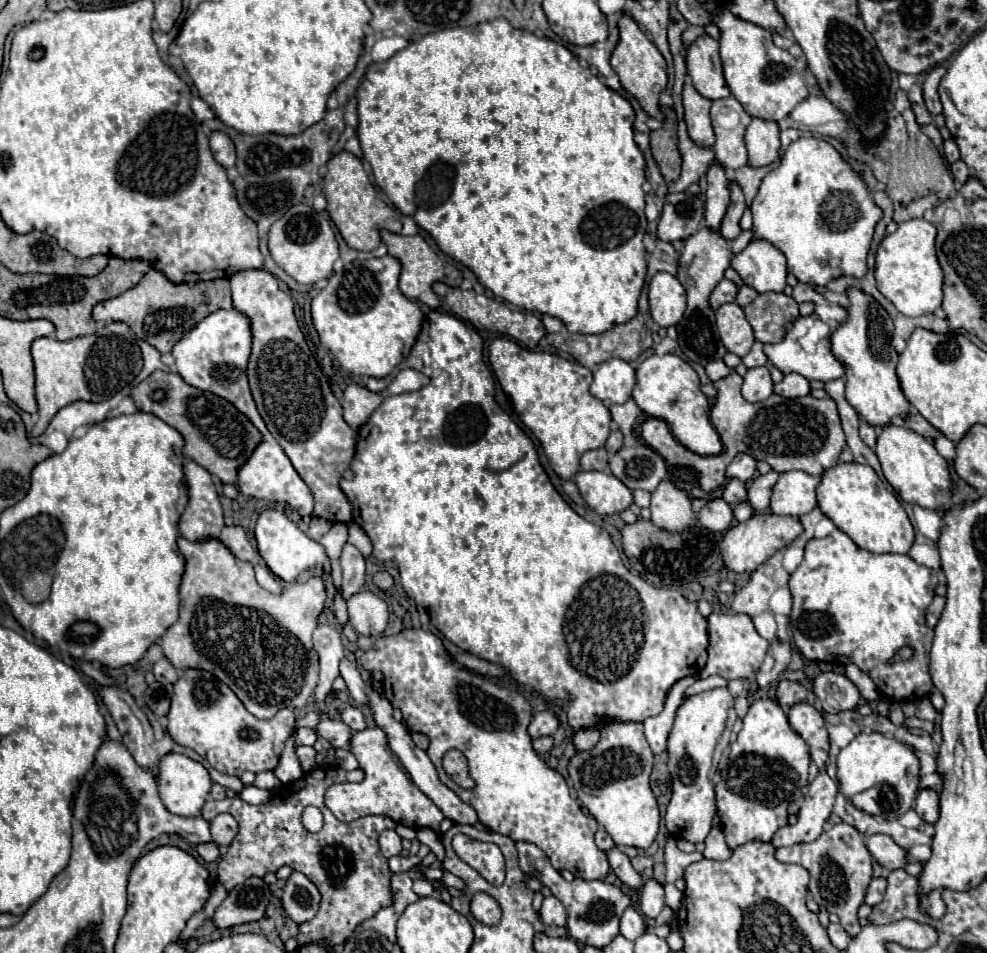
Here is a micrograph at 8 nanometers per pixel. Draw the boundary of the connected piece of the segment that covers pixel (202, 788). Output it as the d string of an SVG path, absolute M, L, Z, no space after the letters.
M169 753L159 763L157 787L159 787L161 803L165 805L167 811L181 815L181 817L197 817L197 815L201 815L201 807L207 801L207 795L211 789L211 779L209 779L207 769L201 763L189 759L181 753Z

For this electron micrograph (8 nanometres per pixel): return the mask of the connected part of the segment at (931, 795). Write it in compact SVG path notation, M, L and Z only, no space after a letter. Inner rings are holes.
M919 789L915 799L915 811L927 823L935 823L939 819L939 795L933 789Z

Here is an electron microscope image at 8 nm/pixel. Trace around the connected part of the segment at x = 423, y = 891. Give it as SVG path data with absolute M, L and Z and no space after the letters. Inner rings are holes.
M415 879L413 881L413 891L419 895L419 897L431 897L433 895L433 883L427 881L427 879Z

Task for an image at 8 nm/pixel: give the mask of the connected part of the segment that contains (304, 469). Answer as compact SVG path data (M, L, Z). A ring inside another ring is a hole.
M249 269L239 271L231 279L231 293L233 293L233 307L245 313L251 319L253 329L253 353L249 359L247 375L249 375L249 387L253 393L253 399L257 403L257 409L267 423L267 429L275 437L275 441L283 447L285 455L293 463L299 477L307 483L307 487L313 493L315 499L315 517L323 517L327 521L339 521L347 523L351 521L351 503L345 497L345 493L339 489L339 479L343 471L349 467L353 455L355 455L355 443L357 433L345 423L341 415L341 403L331 393L329 381L323 375L321 367L317 365L315 357L311 355L307 341L299 329L299 323L293 313L293 299L279 289L279 281L267 273L265 269Z

